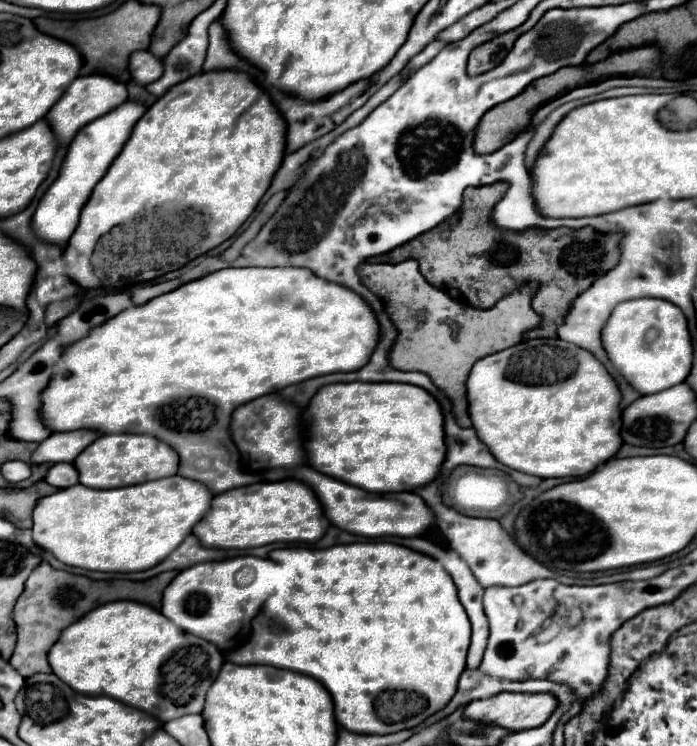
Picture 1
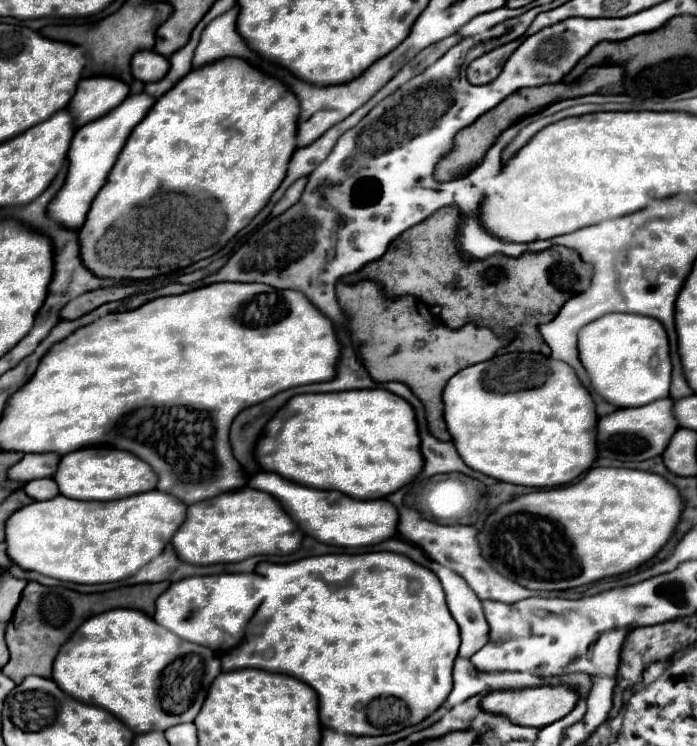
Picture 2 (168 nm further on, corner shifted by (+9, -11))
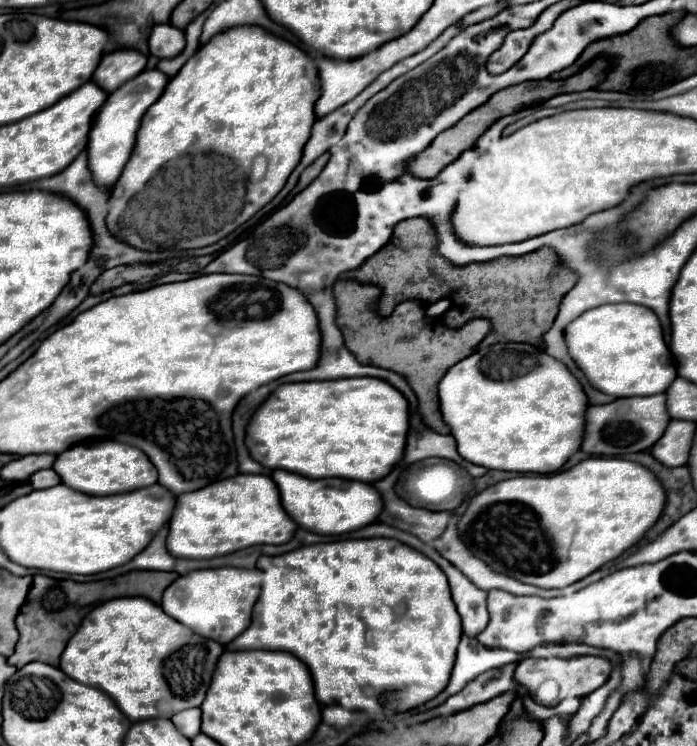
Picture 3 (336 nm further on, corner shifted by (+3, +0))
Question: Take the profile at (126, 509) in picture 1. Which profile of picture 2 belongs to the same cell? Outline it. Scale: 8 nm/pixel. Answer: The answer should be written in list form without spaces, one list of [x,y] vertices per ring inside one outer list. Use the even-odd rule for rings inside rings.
[[[147,491],[107,503],[75,501],[57,495],[15,511],[9,523],[5,523],[5,543],[9,559],[25,571],[37,571],[71,583],[111,583],[107,579],[127,579],[157,559],[185,521],[185,509],[173,495],[161,491]]]

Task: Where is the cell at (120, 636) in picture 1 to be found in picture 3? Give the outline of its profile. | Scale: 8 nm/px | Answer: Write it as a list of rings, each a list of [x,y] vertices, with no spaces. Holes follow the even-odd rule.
[[[115,598],[95,606],[83,618],[79,632],[69,640],[61,656],[59,668],[69,678],[109,694],[131,722],[139,722],[149,718],[171,718],[181,710],[201,706],[223,650],[219,642],[195,634],[147,598]]]

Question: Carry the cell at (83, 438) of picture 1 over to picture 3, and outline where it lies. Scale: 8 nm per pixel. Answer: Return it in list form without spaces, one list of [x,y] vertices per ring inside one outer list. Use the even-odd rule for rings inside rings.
[[[53,454],[21,456],[17,460],[11,460],[1,470],[1,476],[3,476],[3,480],[9,480],[9,482],[27,482],[31,478],[31,474],[35,474],[37,470],[43,470],[43,468],[51,468],[53,462],[55,462]]]

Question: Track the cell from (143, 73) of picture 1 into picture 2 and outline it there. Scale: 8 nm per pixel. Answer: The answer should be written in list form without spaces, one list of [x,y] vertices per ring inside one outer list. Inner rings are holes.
[[[145,49],[135,53],[131,61],[131,71],[135,79],[143,83],[151,83],[165,77],[165,71],[169,71],[169,59],[151,49]]]

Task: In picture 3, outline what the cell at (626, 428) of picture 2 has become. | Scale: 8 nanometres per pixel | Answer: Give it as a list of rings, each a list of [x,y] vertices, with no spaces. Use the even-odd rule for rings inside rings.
[[[665,394],[643,396],[643,398],[619,398],[611,404],[589,406],[581,450],[587,454],[601,454],[601,456],[621,456],[629,452],[649,450],[663,436],[669,422],[671,418],[667,414]]]

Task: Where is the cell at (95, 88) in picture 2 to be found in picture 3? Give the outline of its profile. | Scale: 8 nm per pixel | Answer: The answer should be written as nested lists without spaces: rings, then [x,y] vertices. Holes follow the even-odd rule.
[[[117,50],[105,54],[99,66],[95,68],[91,82],[97,84],[107,94],[111,94],[117,88],[121,88],[125,82],[135,78],[139,72],[143,72],[145,62],[147,58],[137,50]]]

